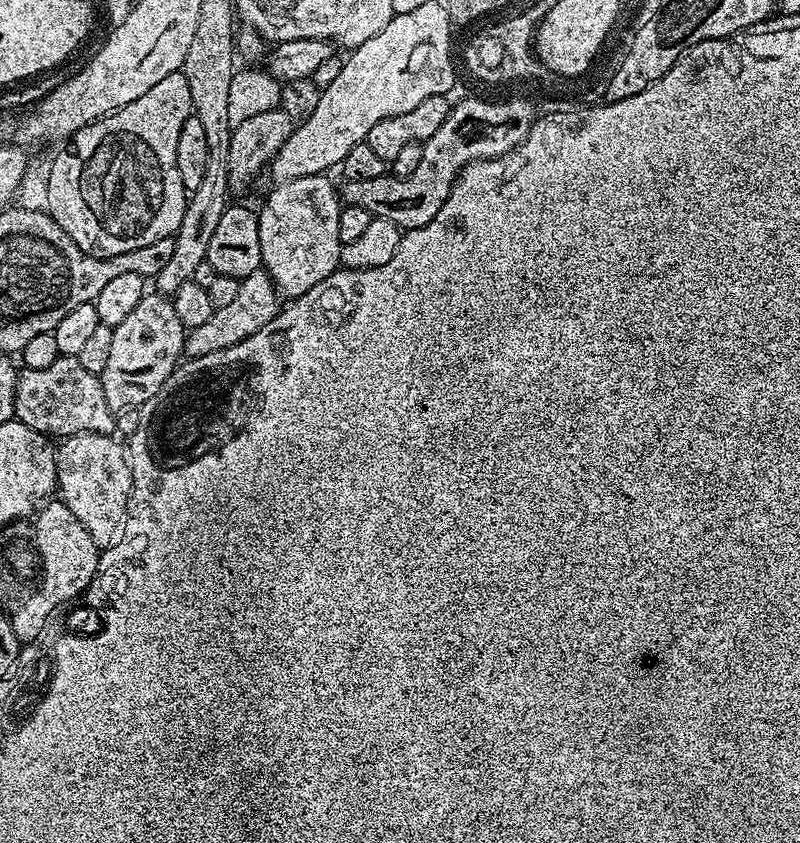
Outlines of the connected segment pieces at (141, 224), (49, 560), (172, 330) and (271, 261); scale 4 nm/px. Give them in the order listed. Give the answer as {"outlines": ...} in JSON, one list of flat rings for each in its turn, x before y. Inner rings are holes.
{"outlines":[[[183,71,175,72,146,90,142,98,73,132,63,145,65,148,53,158,48,172,46,211,86,254,107,258,126,254,126,250,138,250,138,246,150,246,158,238,175,237,188,205,176,165,178,134,182,134,191,107,190,86]],[[52,498,35,513,36,526,32,529,32,540,40,563,40,587,36,597,27,593,25,603,30,605,24,620,11,626,17,638,17,650,20,654,31,654,44,645,45,640,54,634,65,616,71,616,88,596,90,586,96,577,98,556,90,550,86,538,76,527,78,518,70,514,63,500]],[[146,294,138,302,138,306,134,306,134,310,130,310,130,314,122,322,118,322,116,328,112,329,110,355,106,361,106,370,100,372,99,378,102,384,102,394,106,394,106,402,111,406,113,412,118,413,123,408,140,408,142,404,158,393,163,383,170,378,177,365,181,363,182,328,179,323,169,319,171,316,171,303,166,302,163,295]],[[321,174,277,183,276,189,265,198,264,205,258,208,260,263,281,297,295,298,306,294,306,290,318,286,318,282,330,278,330,274,334,274,341,267,338,218,342,201,337,185,332,185,328,178,327,175]]]}

